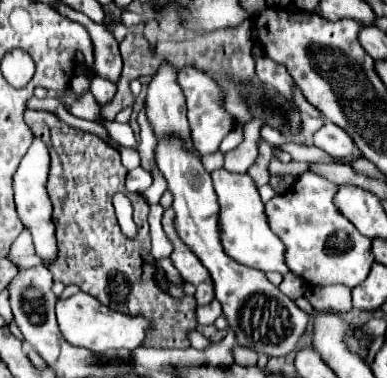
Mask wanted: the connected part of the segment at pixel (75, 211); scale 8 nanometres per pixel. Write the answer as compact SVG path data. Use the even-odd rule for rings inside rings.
M27 109L25 111L25 123L33 131L33 135L49 147L51 157L47 193L49 193L49 199L53 203L53 223L57 227L57 247L59 247L57 259L49 265L53 279L61 281L65 285L77 285L81 291L87 291L89 295L99 299L103 305L109 305L111 309L151 317L153 331L155 331L155 337L157 337L161 347L187 349L189 347L187 335L197 327L197 319L195 319L197 301L195 301L195 297L189 297L189 295L175 299L167 291L159 289L159 285L155 281L157 267L155 267L155 259L151 255L151 239L149 239L149 223L147 223L149 203L139 193L129 193L125 189L127 169L121 165L119 151L113 149L111 145L107 145L105 141L101 141L97 135L85 133L81 129L75 129L75 127L63 123L57 115L49 113L49 111L45 113L45 119L43 119L43 111ZM119 191L123 191L133 203L133 211L135 211L133 215L135 215L135 221L139 225L139 235L135 241L129 241L121 233L121 227L119 227L117 217L115 217L111 197Z

